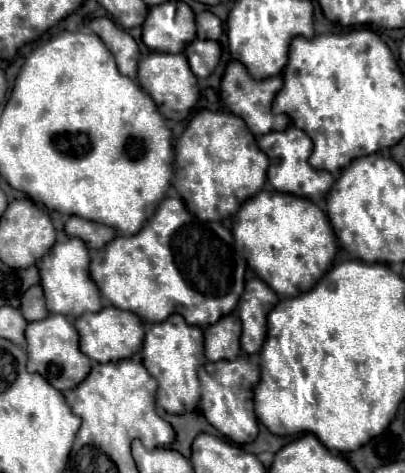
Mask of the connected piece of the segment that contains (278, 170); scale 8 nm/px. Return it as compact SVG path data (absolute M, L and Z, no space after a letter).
M295 125L287 127L285 131L271 131L267 135L261 135L259 137L259 147L271 161L269 171L267 171L267 179L277 191L293 193L297 197L317 199L317 197L323 197L331 189L333 175L329 171L319 171L319 169L313 169L309 165L309 155L313 151L313 141L305 131L297 129Z

